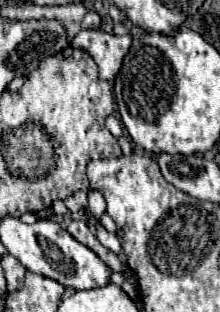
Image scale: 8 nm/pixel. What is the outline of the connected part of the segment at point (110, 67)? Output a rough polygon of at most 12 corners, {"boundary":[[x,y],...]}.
{"boundary":[[82,30],[72,46],[86,50],[110,82],[132,42],[130,34]]}

